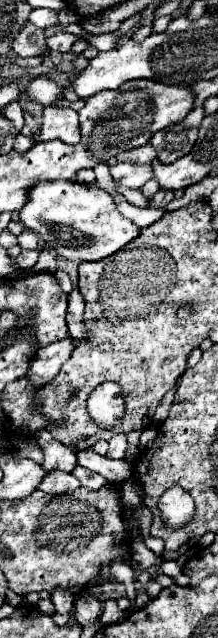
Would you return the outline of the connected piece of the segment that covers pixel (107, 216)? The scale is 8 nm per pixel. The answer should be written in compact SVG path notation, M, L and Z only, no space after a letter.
M70 180L38 182L28 188L28 200L24 208L18 210L18 216L28 230L42 238L42 246L74 262L102 260L124 248L128 240L134 240L140 234L138 226L120 216L108 192Z

